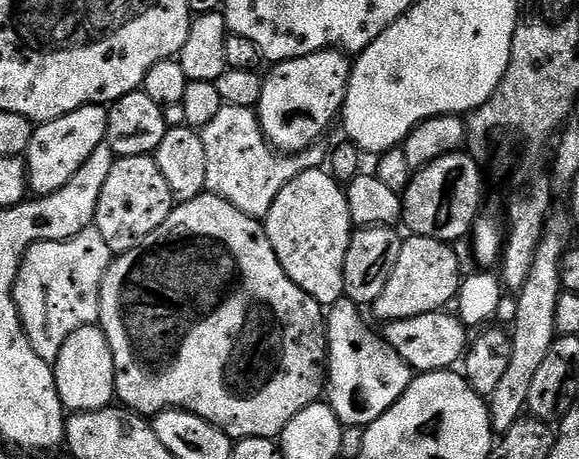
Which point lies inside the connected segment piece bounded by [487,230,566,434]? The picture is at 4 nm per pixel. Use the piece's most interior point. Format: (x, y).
(533, 331)

